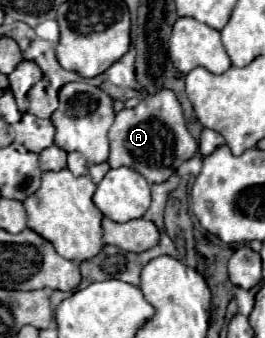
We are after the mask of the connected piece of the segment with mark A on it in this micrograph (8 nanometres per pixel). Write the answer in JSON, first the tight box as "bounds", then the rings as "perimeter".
{"bounds":[109,90,197,184],"perimeter":[[[161,90],[153,96],[145,96],[135,108],[123,108],[109,130],[109,166],[127,166],[137,170],[149,184],[165,182],[185,160],[197,152],[197,142],[189,134],[183,118],[183,110],[177,96],[171,90]]]}

